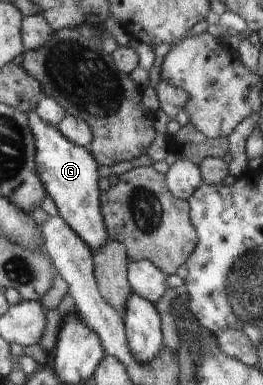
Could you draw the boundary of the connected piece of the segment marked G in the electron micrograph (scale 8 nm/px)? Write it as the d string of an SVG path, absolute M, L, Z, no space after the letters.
M36 110L29 111L26 116L29 119L29 127L35 136L37 148L35 161L46 194L50 195L65 223L92 251L97 251L99 247L105 245L105 241L108 239L100 210L101 192L98 186L100 178L97 172L98 163L89 149L79 147L69 141L57 126L45 123L37 115Z

